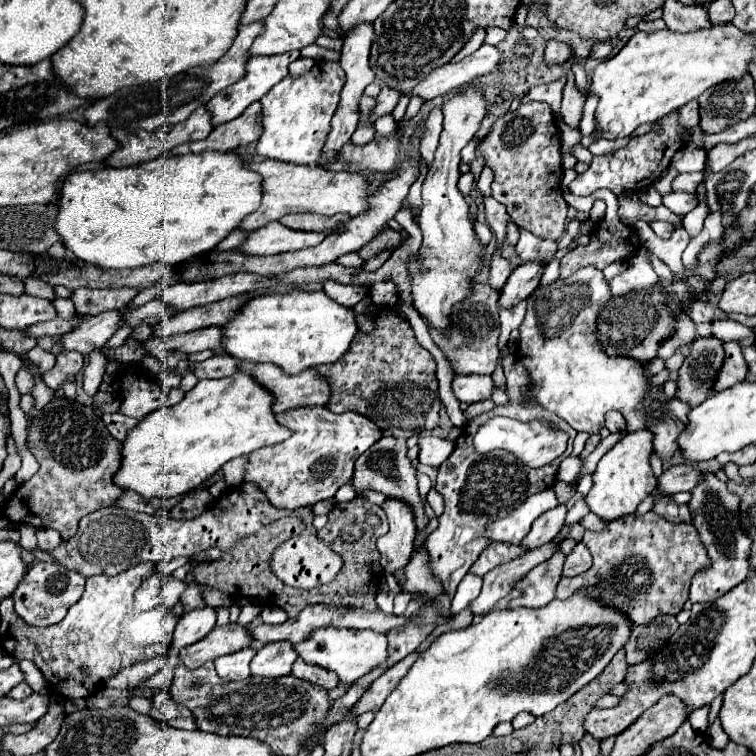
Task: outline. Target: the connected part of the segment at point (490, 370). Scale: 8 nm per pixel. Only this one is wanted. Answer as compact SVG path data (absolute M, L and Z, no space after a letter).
M472 284L472 296L466 298L462 304L458 304L452 312L452 324L450 332L444 336L438 330L430 328L430 334L434 342L440 346L440 350L446 354L446 358L452 362L454 370L460 374L494 374L498 368L498 292L488 284Z

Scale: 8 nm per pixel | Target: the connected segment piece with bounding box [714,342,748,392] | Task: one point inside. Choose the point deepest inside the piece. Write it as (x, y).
(735, 370)

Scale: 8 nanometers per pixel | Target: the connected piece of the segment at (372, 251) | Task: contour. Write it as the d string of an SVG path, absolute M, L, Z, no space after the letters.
M384 228L384 230L378 232L378 236L374 236L368 244L364 244L364 246L358 250L358 254L360 254L364 260L370 260L370 258L374 258L376 254L380 254L382 250L388 250L388 248L398 246L398 242L400 242L400 234L398 234L396 230L392 230L392 228Z

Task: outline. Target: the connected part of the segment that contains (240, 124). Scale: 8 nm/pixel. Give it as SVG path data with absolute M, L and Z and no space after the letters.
M250 104L250 108L246 108L246 112L238 116L238 120L230 120L230 124L222 124L222 128L214 128L206 140L182 144L166 156L180 156L190 152L206 152L206 150L216 150L216 152L238 150L240 146L246 146L260 138L262 134L260 116L262 116L260 104Z

